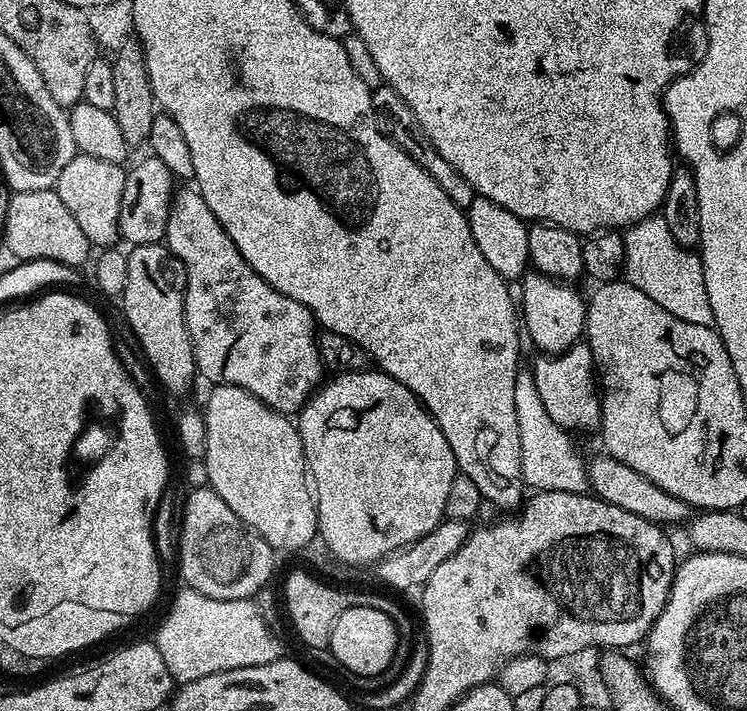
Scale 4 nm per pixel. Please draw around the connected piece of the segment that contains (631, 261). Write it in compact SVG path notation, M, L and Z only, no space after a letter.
M653 214L639 220L623 233L624 270L623 279L638 286L642 294L654 298L662 310L682 318L682 322L694 322L694 326L713 327L716 323L714 309L710 307L710 294L706 294L704 267L695 251L674 242L670 226L666 226L663 214Z

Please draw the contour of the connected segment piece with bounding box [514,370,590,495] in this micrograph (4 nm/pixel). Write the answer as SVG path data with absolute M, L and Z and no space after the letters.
M522 370L514 382L514 408L518 417L519 444L522 450L522 472L527 487L537 491L578 493L589 491L587 461L570 440L571 435L560 429L546 413L531 371Z

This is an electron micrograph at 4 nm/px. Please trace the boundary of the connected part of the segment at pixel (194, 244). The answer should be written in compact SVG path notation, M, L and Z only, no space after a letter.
M184 186L181 188L184 189L181 192L179 189L173 195L172 207L168 209L166 243L171 252L184 263L184 317L186 318L188 333L192 339L192 353L196 359L197 373L201 377L205 376L210 382L209 385L212 386L225 384L226 386L244 388L250 394L254 394L254 398L266 402L266 406L270 406L276 412L283 412L285 414L299 413L300 409L304 407L304 403L308 401L309 396L320 387L326 376L324 363L320 360L316 317L312 315L312 311L309 308L302 306L302 302L294 302L294 298L290 298L286 294L274 290L274 286L270 286L270 282L266 282L248 265L246 258L242 258L238 246L234 246L230 234L226 234L226 230L218 222L218 218L214 218L214 210L210 210L210 206L206 206L206 202L200 197L200 193L195 187Z

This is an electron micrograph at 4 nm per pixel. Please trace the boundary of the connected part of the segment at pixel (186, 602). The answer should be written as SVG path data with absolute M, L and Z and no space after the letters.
M183 590L172 600L154 643L166 670L177 685L246 666L262 666L281 659L280 640L268 629L264 616L252 600L219 600Z

